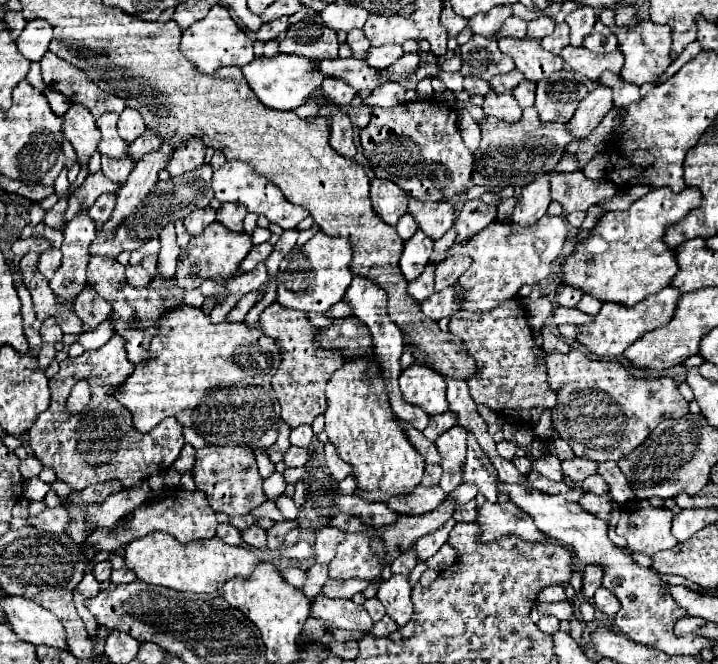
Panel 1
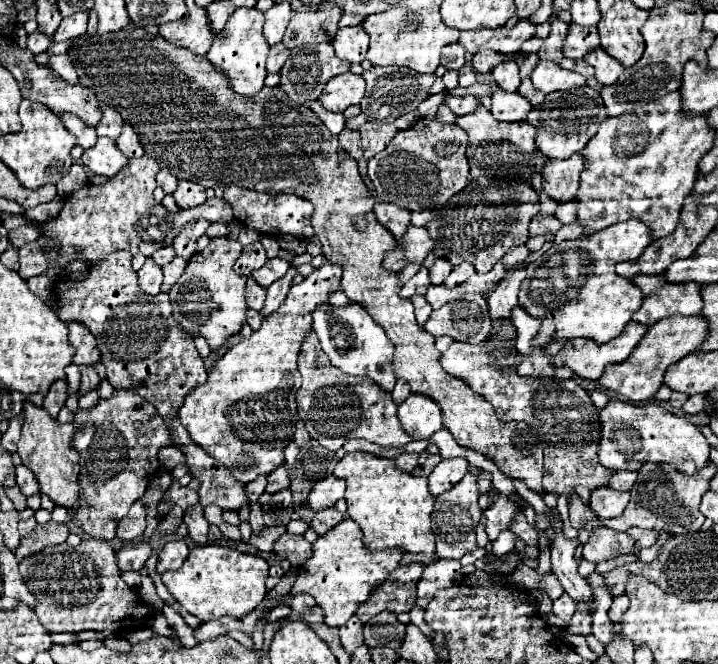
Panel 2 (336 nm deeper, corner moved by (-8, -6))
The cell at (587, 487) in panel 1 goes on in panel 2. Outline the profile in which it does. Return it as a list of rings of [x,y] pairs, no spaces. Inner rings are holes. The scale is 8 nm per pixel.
[[[596,488],[590,498],[590,508],[600,518],[618,518],[630,502],[630,492],[616,492],[612,488]]]

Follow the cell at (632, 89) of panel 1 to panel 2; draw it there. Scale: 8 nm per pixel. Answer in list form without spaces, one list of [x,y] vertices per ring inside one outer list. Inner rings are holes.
[[[596,48],[596,52],[588,52],[588,56],[584,56],[584,60],[586,60],[590,66],[594,66],[594,70],[596,70],[596,80],[598,80],[600,84],[604,84],[604,86],[614,84],[614,82],[618,80],[620,72],[624,70],[624,66],[622,66],[616,58],[608,56],[602,48]]]

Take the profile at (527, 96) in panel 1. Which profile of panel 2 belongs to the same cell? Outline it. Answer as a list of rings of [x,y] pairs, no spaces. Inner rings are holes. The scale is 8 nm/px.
[[[524,78],[524,80],[522,80],[522,84],[520,84],[520,88],[518,88],[518,94],[522,94],[524,98],[528,98],[534,106],[544,100],[544,94],[534,88],[534,84],[532,84],[530,78]]]

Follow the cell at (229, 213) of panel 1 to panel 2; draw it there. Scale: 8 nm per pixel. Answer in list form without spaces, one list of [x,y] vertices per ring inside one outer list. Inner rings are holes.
[[[254,242],[254,244],[250,244],[250,246],[244,248],[244,252],[242,252],[242,256],[236,260],[234,268],[236,268],[236,272],[238,272],[240,276],[250,276],[252,270],[262,268],[262,266],[266,264],[266,260],[268,260],[268,258],[266,258],[264,246],[262,246],[260,242]]]

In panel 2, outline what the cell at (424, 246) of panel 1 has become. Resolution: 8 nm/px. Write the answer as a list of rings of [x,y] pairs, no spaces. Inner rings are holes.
[[[422,266],[402,288],[400,288],[400,296],[402,298],[412,298],[416,294],[426,294],[430,286],[430,276],[428,276],[428,270]]]

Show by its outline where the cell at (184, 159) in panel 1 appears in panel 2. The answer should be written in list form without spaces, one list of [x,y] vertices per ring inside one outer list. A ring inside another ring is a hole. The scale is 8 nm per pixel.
[[[180,180],[178,188],[174,192],[174,200],[178,204],[178,208],[186,210],[186,208],[194,208],[206,202],[206,192],[202,186],[188,182],[188,180]]]

